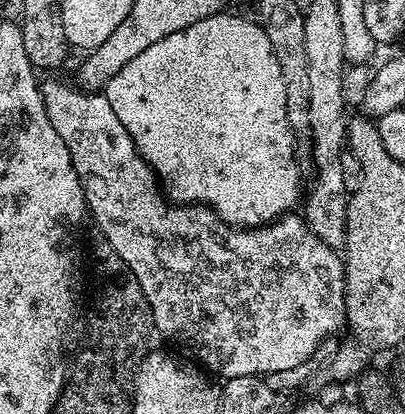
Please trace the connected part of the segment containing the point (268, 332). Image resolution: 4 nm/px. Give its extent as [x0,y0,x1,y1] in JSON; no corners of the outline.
[40,80,346,378]

